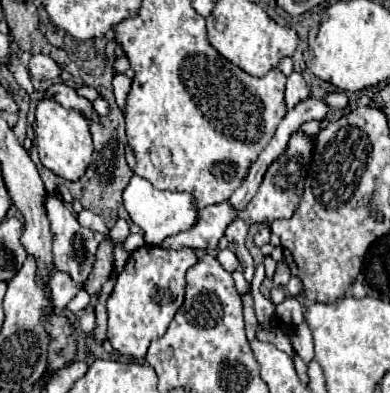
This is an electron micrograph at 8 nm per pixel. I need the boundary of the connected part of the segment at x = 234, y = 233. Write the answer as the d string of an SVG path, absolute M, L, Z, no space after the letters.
M234 219L234 221L228 225L228 229L226 229L226 239L228 239L230 243L234 243L236 251L246 251L246 249L244 249L244 239L246 239L246 235L248 235L248 225L242 223L242 219Z

